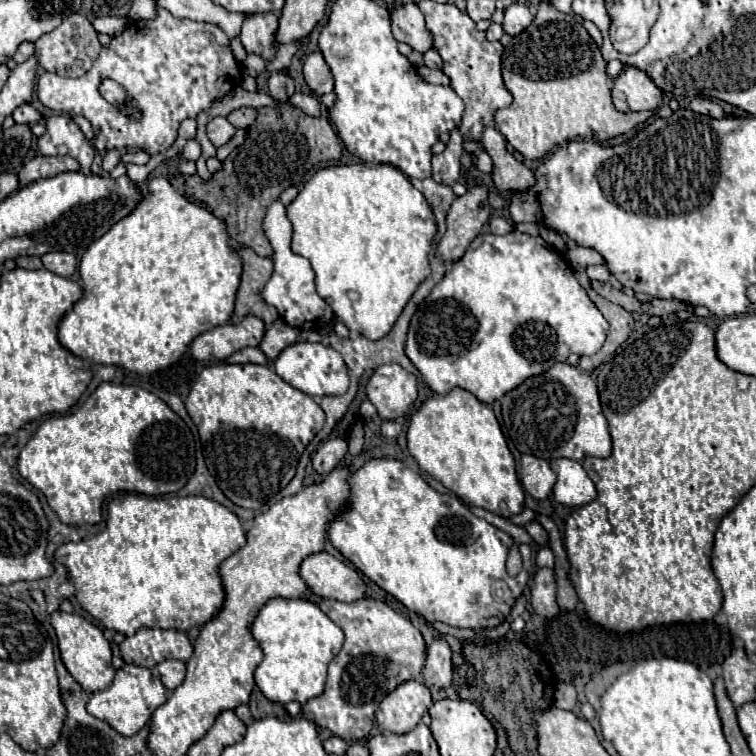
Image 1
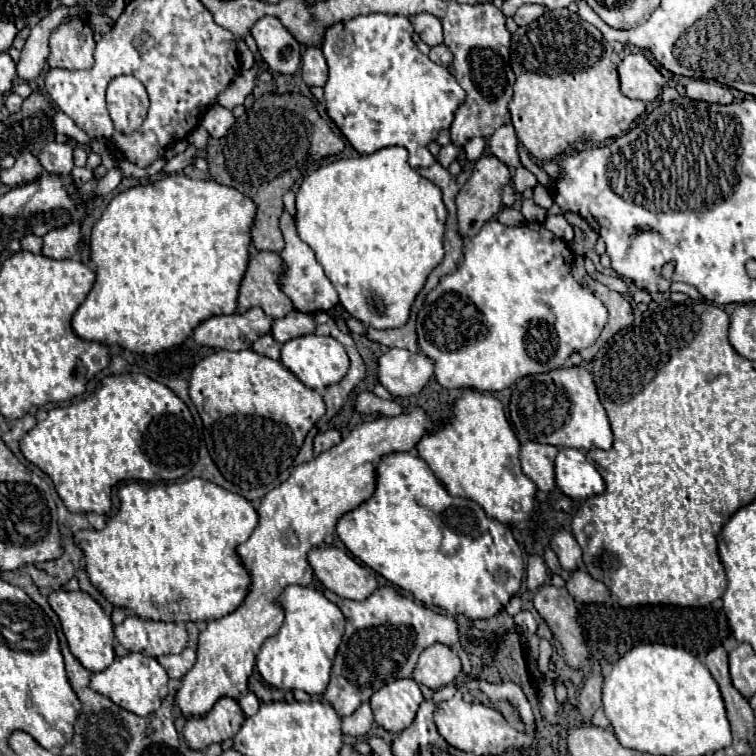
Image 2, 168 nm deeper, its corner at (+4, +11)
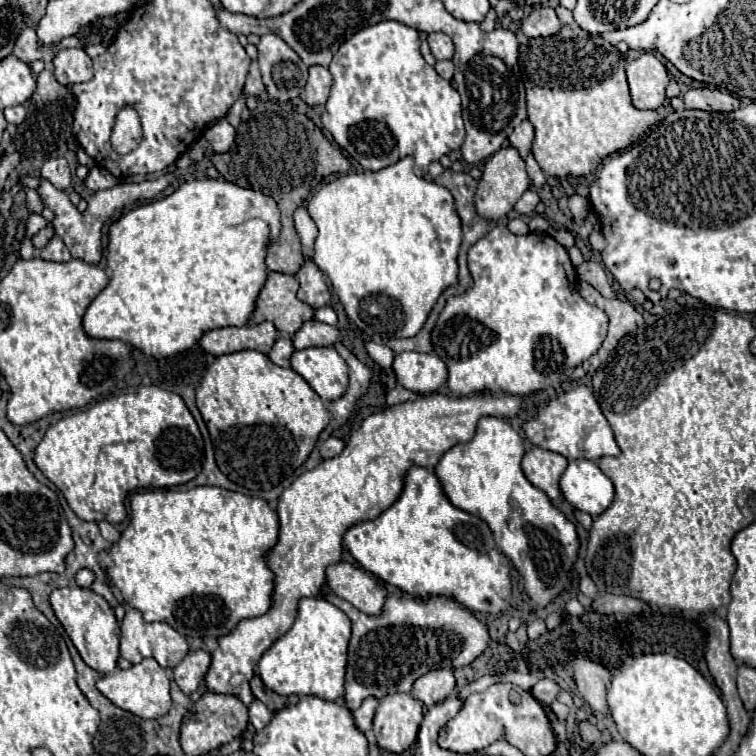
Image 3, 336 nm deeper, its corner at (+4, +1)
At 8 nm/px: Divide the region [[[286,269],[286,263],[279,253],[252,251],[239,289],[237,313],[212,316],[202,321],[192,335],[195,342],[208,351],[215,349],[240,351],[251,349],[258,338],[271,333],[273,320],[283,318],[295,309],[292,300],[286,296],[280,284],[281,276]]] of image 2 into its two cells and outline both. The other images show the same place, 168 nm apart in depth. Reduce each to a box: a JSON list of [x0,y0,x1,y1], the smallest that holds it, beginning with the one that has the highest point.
[[237,251,294,320],[192,307,273,351]]

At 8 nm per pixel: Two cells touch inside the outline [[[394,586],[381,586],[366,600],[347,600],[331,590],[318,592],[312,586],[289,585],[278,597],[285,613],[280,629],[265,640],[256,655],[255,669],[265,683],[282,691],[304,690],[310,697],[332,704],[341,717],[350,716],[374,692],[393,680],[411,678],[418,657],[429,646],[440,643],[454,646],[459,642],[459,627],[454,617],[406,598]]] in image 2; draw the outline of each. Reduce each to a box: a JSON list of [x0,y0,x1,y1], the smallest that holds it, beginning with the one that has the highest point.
[[255,585,346,698],[323,586,459,717]]

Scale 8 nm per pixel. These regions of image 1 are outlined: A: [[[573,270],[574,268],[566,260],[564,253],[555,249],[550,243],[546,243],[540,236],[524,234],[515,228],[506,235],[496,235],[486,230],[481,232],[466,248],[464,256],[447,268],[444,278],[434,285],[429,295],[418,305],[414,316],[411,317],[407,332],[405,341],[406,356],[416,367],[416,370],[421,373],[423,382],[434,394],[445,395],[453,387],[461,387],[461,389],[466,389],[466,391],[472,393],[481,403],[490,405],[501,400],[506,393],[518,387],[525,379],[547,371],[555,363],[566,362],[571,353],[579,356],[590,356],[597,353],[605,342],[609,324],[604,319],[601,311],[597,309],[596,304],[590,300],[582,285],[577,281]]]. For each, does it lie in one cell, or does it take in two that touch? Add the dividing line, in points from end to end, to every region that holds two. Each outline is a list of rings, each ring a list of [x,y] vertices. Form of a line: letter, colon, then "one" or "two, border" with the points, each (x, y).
A: one

